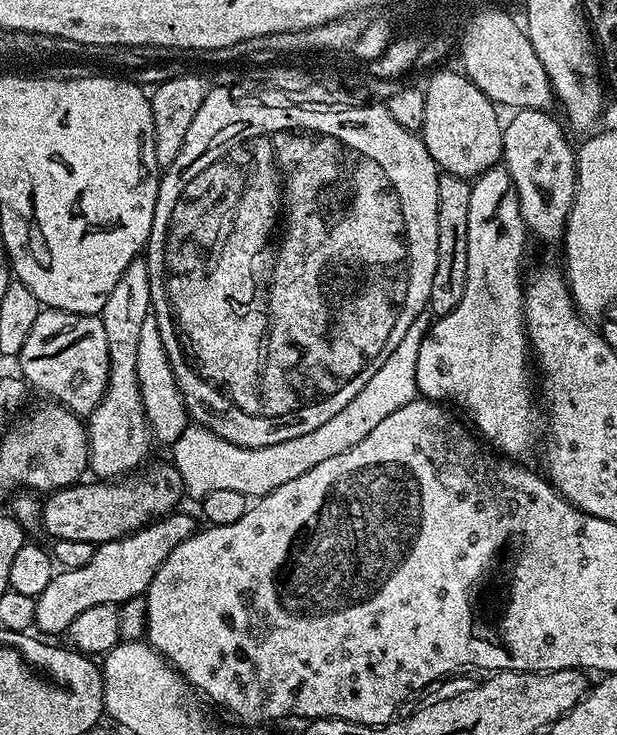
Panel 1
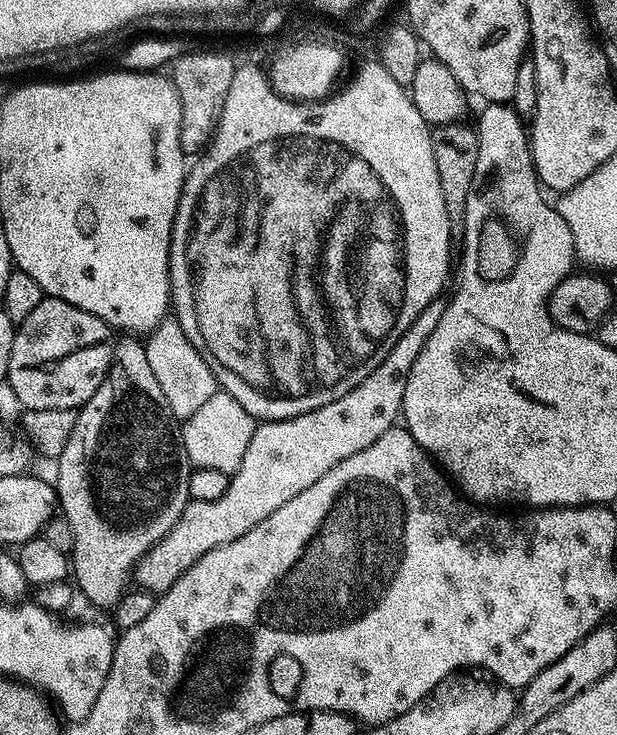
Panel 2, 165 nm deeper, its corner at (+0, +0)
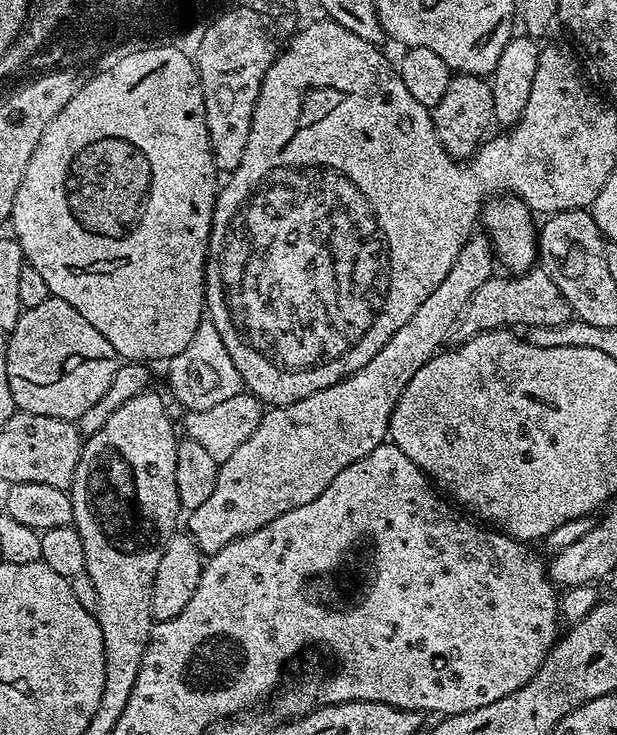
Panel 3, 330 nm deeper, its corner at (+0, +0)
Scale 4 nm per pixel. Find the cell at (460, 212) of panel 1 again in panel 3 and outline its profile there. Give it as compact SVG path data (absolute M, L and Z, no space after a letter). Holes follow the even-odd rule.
M453 75L450 86L446 86L446 94L442 94L442 102L431 109L431 114L438 140L448 155L461 162L467 161L485 143L496 124L491 83L483 76Z

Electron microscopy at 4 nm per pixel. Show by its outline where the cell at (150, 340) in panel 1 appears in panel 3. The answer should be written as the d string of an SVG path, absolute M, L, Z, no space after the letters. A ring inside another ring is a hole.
M212 320L200 321L190 346L167 361L168 384L185 411L208 410L243 391L243 380Z

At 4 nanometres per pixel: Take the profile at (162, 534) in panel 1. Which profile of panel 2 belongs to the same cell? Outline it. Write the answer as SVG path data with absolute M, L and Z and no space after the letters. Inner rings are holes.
M443 299L431 300L426 310L410 322L402 338L396 340L384 361L361 384L354 386L354 390L344 392L342 398L289 420L257 423L238 470L231 473L226 494L214 498L214 502L189 499L178 522L137 562L135 583L153 594L170 590L202 554L210 554L210 550L218 550L218 546L242 538L242 534L254 530L262 518L270 518L278 506L286 506L290 498L302 494L302 490L310 490L310 486L314 486L322 474L330 474L338 462L366 450L366 446L382 438L401 415L408 375L418 354L422 354L422 346L426 346L426 338L434 334L444 305Z

